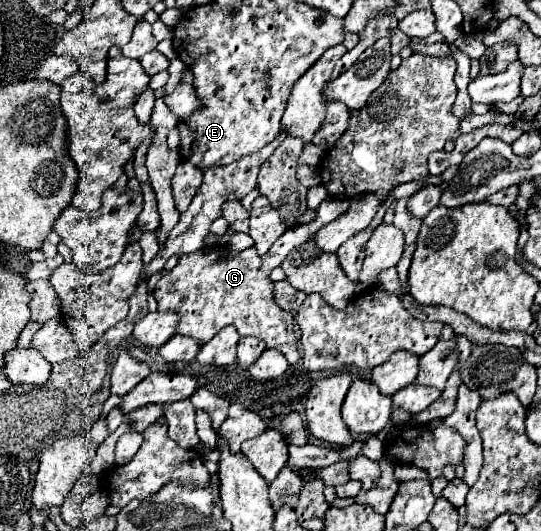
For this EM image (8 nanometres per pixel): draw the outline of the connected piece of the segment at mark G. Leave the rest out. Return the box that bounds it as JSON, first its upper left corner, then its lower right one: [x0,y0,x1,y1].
[154,197,348,365]

